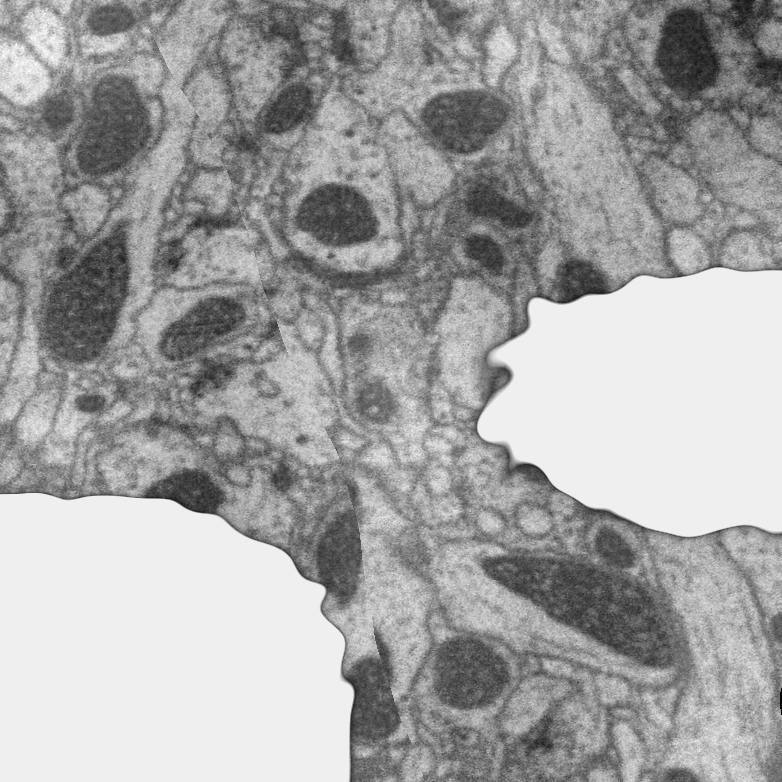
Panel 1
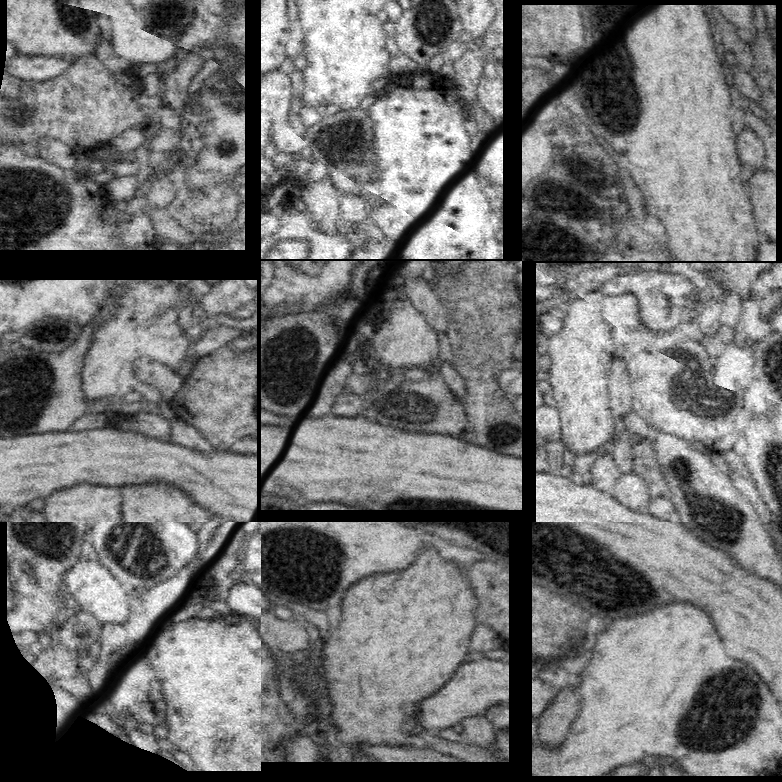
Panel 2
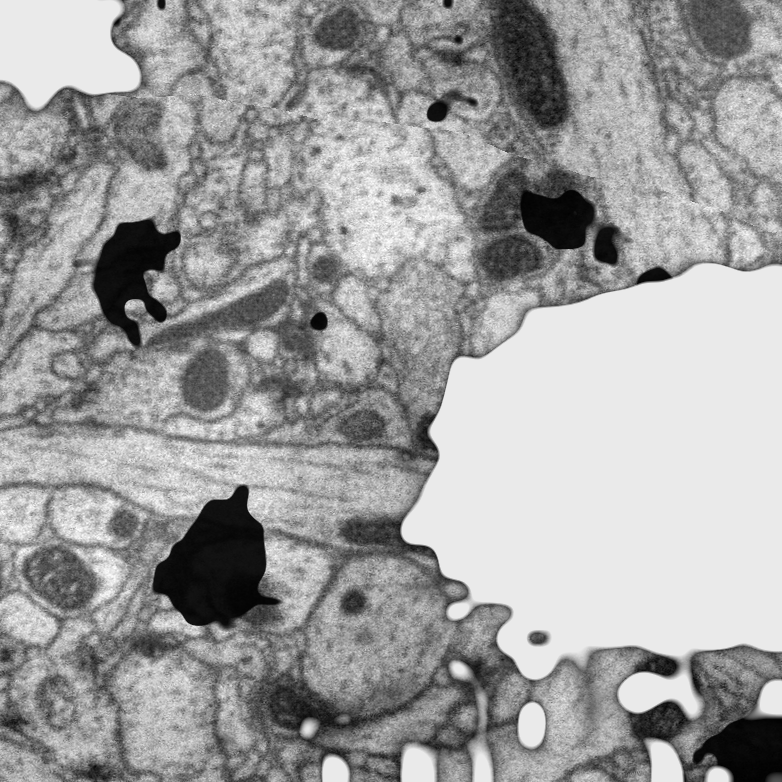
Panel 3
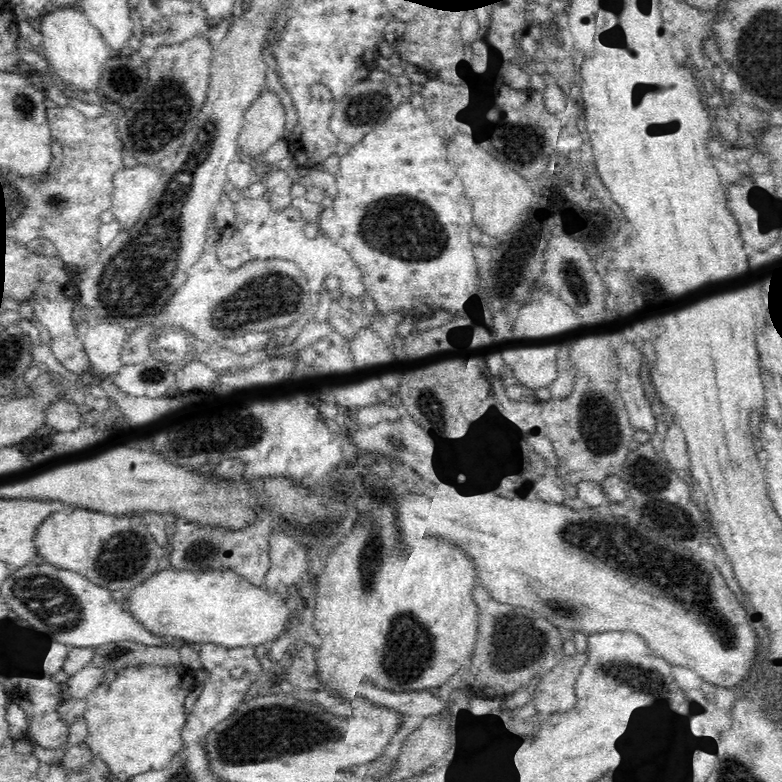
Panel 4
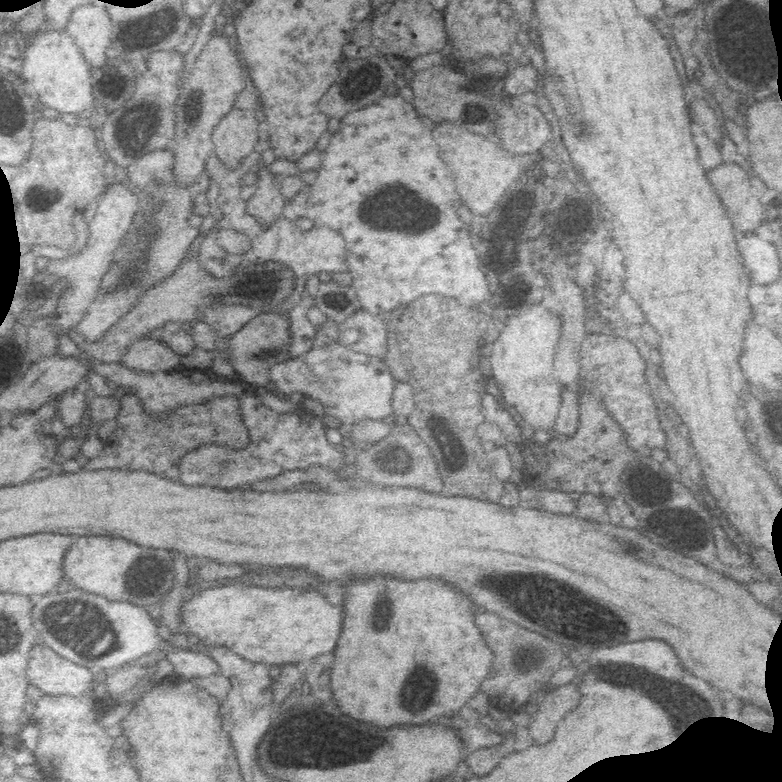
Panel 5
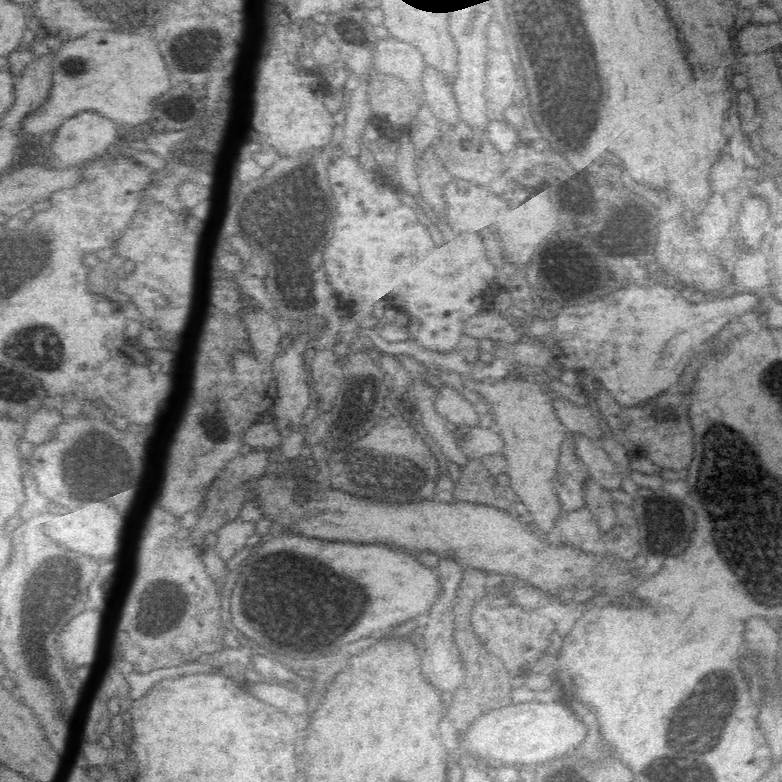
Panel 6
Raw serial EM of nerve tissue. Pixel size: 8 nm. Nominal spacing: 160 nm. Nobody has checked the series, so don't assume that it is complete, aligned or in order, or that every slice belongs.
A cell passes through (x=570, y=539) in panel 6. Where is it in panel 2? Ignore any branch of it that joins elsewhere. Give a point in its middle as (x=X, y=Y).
(x=632, y=491)

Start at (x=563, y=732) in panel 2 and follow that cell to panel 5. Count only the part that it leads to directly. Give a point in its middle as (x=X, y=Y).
(x=553, y=708)

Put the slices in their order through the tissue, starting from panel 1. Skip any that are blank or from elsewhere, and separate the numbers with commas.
1, 4, 5, 3, 2, 6

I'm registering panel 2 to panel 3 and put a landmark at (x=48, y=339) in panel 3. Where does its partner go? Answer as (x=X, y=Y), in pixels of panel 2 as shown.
(x=129, y=344)

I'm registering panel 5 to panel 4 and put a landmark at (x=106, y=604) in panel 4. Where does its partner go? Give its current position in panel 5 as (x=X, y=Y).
(x=125, y=627)

